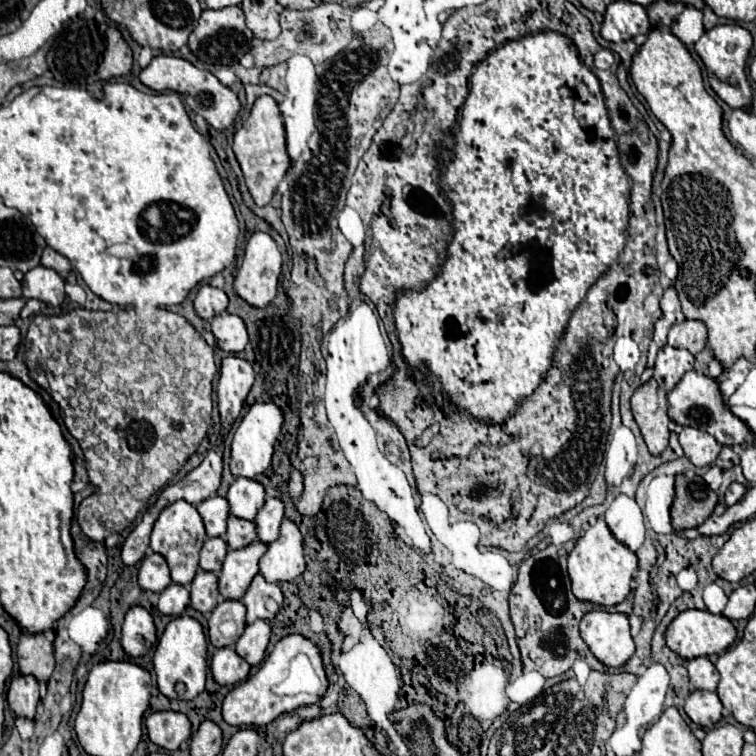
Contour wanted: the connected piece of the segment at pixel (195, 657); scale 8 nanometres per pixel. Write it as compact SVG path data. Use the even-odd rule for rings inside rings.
M178 616L168 622L162 638L154 652L154 670L158 678L158 688L170 700L192 700L204 690L206 682L206 638L202 624L190 616Z

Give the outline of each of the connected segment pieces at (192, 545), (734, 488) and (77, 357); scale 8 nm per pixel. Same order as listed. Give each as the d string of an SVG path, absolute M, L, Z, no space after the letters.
M178 500L174 504L170 504L168 508L162 510L162 514L158 516L154 530L152 530L152 538L150 538L150 548L154 552L160 552L170 566L172 572L172 580L176 584L190 584L192 578L198 572L198 560L200 560L200 548L206 542L206 530L202 524L202 516L198 514L198 510L186 502L186 500Z
M738 482L730 484L730 488L728 488L728 492L726 492L726 506L734 506L734 504L744 496L744 492L746 492L746 486L742 486L742 484L738 484Z
M78 308L74 310L74 314L66 314L66 316L56 316L56 322L48 316L36 316L28 328L28 334L24 338L24 362L30 370L32 380L42 386L44 390L48 390L48 394L58 402L64 424L68 428L68 432L78 440L84 458L86 458L86 468L88 468L88 476L90 476L90 484L94 486L94 492L84 498L78 506L78 524L82 528L82 532L92 540L92 542L104 542L112 532L122 532L126 530L136 516L146 508L148 500L152 498L152 494L156 494L158 490L162 490L166 486L166 482L180 472L180 468L186 464L186 460L198 450L198 444L202 442L202 438L208 432L210 420L212 420L212 380L216 376L216 364L214 364L214 350L210 344L206 344L206 340L194 330L194 326L180 314L164 310L164 308L152 308L152 310L144 310L144 314L138 314L134 308L122 308L122 310L108 310L108 312L100 312L100 310L84 310Z

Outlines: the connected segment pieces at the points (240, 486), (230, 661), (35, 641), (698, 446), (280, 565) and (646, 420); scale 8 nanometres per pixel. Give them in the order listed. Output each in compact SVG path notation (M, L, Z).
M236 478L228 490L228 502L230 502L230 514L244 518L244 520L254 520L256 512L264 504L264 486L258 480L250 478Z
M230 646L230 648L218 648L214 652L212 662L210 662L210 670L212 670L212 676L218 684L234 686L234 684L248 678L250 664L246 664L246 660L240 658L238 652Z
M22 630L16 654L18 654L18 666L22 674L32 674L44 682L52 676L54 648L52 642L42 632L30 634Z
M684 426L678 438L684 454L690 458L694 466L710 466L722 450L722 446L716 442L714 436L690 426Z
M284 518L280 536L260 558L260 574L268 582L292 582L306 570L304 540L298 526Z
M654 378L644 382L632 396L632 414L640 426L648 450L658 456L668 446L670 418L666 412L666 392Z

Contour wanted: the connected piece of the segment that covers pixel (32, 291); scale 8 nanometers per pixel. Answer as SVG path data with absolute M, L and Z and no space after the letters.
M32 268L22 280L24 298L36 298L50 306L60 306L64 300L64 280L52 268Z

